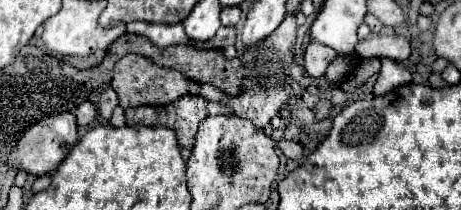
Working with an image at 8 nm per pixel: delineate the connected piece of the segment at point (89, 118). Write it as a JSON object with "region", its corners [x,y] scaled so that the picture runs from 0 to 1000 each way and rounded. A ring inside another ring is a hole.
{"region":[[[180,486],[180,495],[163,524],[163,552],[167,552],[167,600],[171,600],[171,610],[193,600],[193,590],[206,571],[206,495],[202,495],[202,486]]]}

